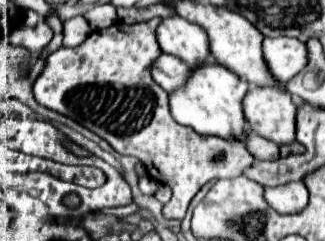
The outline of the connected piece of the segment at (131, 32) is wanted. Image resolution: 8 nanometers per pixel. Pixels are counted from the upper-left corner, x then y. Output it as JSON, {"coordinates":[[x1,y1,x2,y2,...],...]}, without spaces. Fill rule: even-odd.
{"coordinates":[[160,17,134,25,118,21,108,29,90,33,86,41,74,49,62,45,46,59,46,67,34,83,34,97,40,105,58,111,70,119,76,119,86,129,98,133,116,149,116,153,140,159,146,165,148,175,152,175,160,183,166,183,172,189,172,199,162,209,164,217,182,221,188,203,202,189,202,185,206,185,212,179,238,177,244,171,244,167,250,167,254,163,254,157,242,143,228,143,220,137,200,135,192,131,192,127,180,125,172,119,172,115,168,113,168,93,152,79,154,61,162,55,162,49,156,39,156,29,160,21]]}

